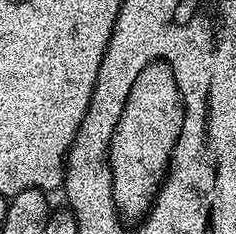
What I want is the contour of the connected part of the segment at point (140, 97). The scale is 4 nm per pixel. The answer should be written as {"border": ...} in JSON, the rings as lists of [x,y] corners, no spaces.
{"border":[[[155,61],[142,69],[134,81],[126,107],[111,137],[108,175],[112,179],[112,199],[117,209],[126,217],[143,218],[153,206],[159,189],[167,176],[178,139],[181,137],[182,123],[185,122],[184,100],[178,87],[174,71],[166,61]]]}

